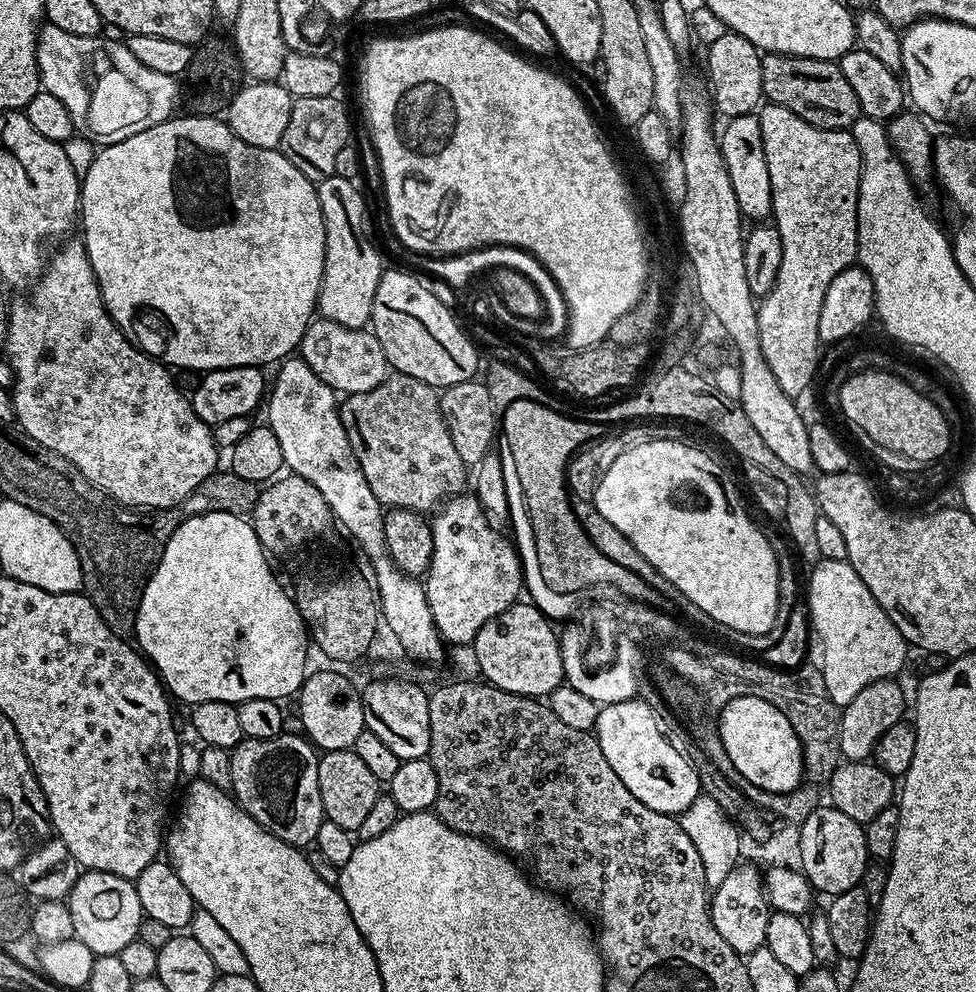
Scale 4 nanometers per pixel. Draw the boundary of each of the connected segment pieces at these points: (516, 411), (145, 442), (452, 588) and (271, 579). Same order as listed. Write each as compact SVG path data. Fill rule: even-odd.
M520 400L514 402L502 413L502 424L508 427L508 436L511 437L512 452L515 453L516 464L520 470L520 479L523 480L525 492L528 493L528 502L531 504L533 524L536 524L537 544L540 548L541 568L547 577L550 588L565 590L580 588L581 585L591 590L598 588L617 588L629 601L640 601L652 608L661 607L658 593L651 586L646 586L638 574L634 574L626 566L618 566L618 562L610 562L590 542L583 526L572 509L572 500L566 483L566 469L569 460L577 450L583 449L589 442L605 435L606 428L603 424L593 424L587 418L575 420L572 416L560 412L556 408L547 408L533 400Z
M83 239L71 240L64 242L69 244L62 245L53 256L51 253L42 275L31 285L32 293L28 300L18 301L8 312L8 337L4 340L4 348L8 351L6 361L13 368L14 382L10 391L15 423L23 435L34 438L34 442L38 442L46 450L54 450L54 454L62 454L62 458L69 460L91 484L101 488L118 503L127 504L129 508L176 508L191 492L193 495L199 489L201 482L210 473L217 471L218 449L213 429L205 420L198 418L198 414L192 409L191 399L180 393L179 386L172 381L173 373L159 359L151 360L146 353L139 352L124 337L127 336L125 329L118 327L106 310Z
M461 494L444 501L430 520L434 554L423 581L434 626L445 645L471 645L472 639L502 610L521 599L520 553L497 525L490 524L475 495Z
M205 510L201 516L192 516L189 520L188 517L181 519L180 525L166 542L159 562L147 577L144 592L140 595L134 631L134 640L136 638L135 643L138 645L139 651L150 661L165 689L175 699L177 696L178 699L185 700L188 706L195 706L202 702L226 702L227 704L238 705L250 698L266 698L267 700L284 702L287 696L295 697L299 693L300 687L304 684L305 675L309 671L310 633L308 625L304 623L304 615L300 612L300 607L296 605L289 589L287 592L276 581L276 576L272 573L267 559L269 560L269 557L266 555L264 547L258 542L255 530L252 529L251 523L244 516Z

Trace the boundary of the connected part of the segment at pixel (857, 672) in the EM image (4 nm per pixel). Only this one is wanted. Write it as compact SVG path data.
M821 560L811 572L806 599L810 624L824 651L822 671L829 701L843 706L870 682L899 677L910 645L847 560Z

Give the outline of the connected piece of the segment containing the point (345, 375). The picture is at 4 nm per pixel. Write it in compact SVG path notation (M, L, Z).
M313 319L300 339L298 352L318 378L340 394L369 392L390 374L386 354L371 330L347 328L333 320Z

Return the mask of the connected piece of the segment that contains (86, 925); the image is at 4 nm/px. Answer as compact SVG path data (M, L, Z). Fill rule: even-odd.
M81 871L78 882L66 897L70 918L74 918L75 939L83 942L96 956L115 956L126 946L126 942L137 939L140 922L144 916L138 902L133 881L109 872Z

